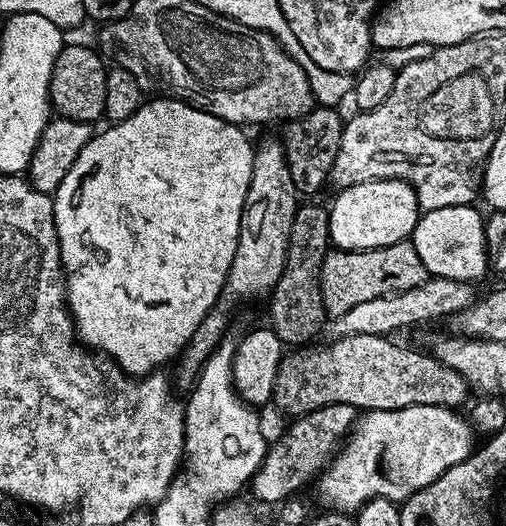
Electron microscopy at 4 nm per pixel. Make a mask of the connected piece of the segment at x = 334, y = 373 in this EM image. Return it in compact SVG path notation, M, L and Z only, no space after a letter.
M356 334L355 336L340 336L331 339L331 344L326 344L323 348L310 348L314 346L302 346L297 350L290 350L283 355L278 373L276 374L276 386L274 387L273 407L278 407L280 411L287 412L290 418L307 416L312 410L320 410L324 406L333 404L347 404L356 410L365 410L366 412L375 412L376 410L400 410L404 406L440 406L441 408L461 409L461 404L467 403L466 395L471 395L472 389L466 384L464 377L456 372L444 362L438 361L429 351L417 352L414 348L405 348L402 344L397 344L397 339L390 336L377 336L376 334Z

